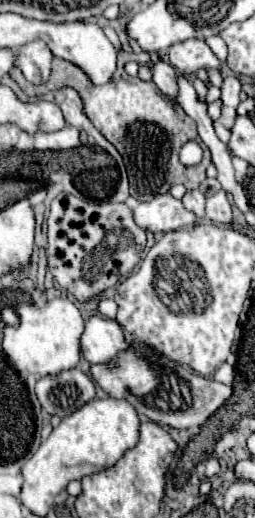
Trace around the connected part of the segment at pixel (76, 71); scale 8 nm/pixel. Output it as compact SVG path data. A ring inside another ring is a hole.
M118 52L118 68L106 86L90 84L90 78L82 68L76 64L70 64L68 60L54 58L52 64L52 76L46 84L32 86L24 78L20 78L20 88L28 96L42 96L48 92L48 88L58 86L70 86L78 90L78 94L84 100L84 112L92 120L92 124L118 148L126 162L128 178L130 178L130 194L146 202L156 194L164 194L170 190L172 184L184 184L186 188L198 188L200 182L206 178L206 168L210 164L210 158L204 158L200 166L182 166L178 160L178 152L186 140L200 140L196 122L186 116L186 112L168 96L162 96L158 92L154 82L142 82L140 78L132 78L124 72L124 64L128 60L128 52Z

